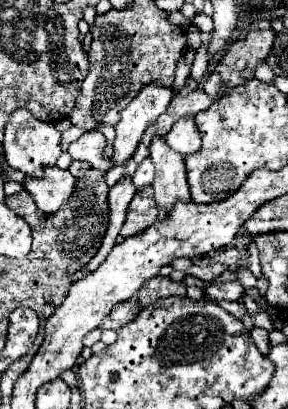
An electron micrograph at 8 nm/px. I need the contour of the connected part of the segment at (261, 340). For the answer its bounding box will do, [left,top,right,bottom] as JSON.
[251,329,269,355]

